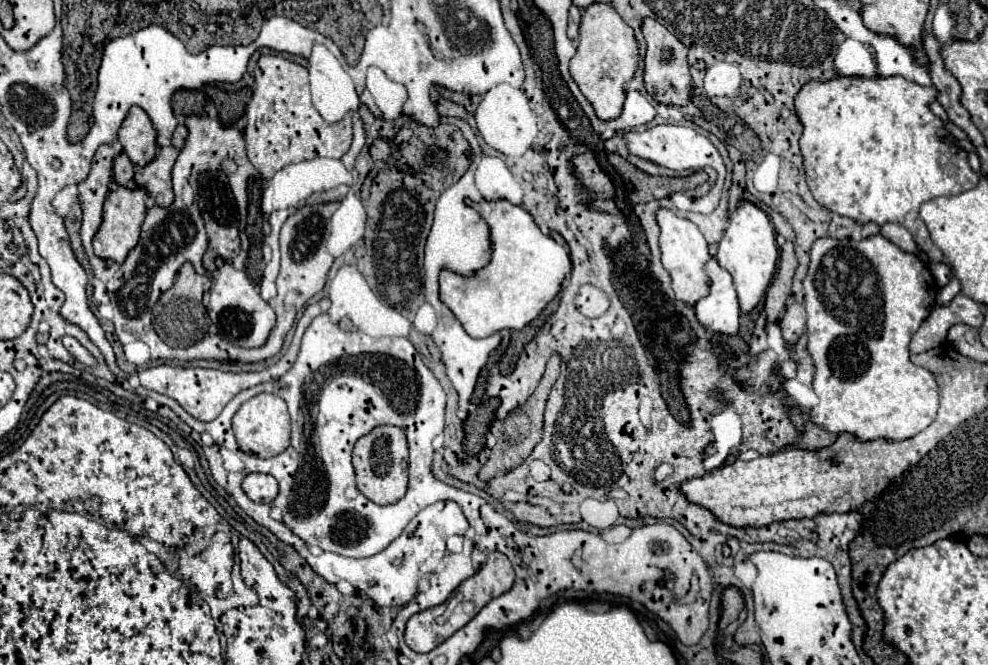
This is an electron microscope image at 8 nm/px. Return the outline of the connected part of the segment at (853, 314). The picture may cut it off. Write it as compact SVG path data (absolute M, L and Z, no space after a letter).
M881 234L863 238L859 242L853 240L835 240L835 238L819 238L815 240L813 248L811 248L811 264L809 264L809 272L807 278L803 280L803 290L805 290L805 308L807 308L807 352L813 358L815 364L815 376L813 376L813 390L819 396L819 404L809 412L809 420L817 426L821 426L823 430L831 432L831 434L851 434L855 440L859 442L871 442L871 440L887 440L887 442L899 442L899 440L909 440L913 436L917 436L919 432L923 432L937 416L937 408L939 408L939 396L937 396L937 384L935 378L929 370L915 366L909 360L909 340L911 334L921 326L921 322L929 316L933 304L935 304L935 294L937 294L937 284L929 272L929 268L915 256L909 254L905 250L901 250L899 246L895 246L893 242L889 242L887 238L883 238Z

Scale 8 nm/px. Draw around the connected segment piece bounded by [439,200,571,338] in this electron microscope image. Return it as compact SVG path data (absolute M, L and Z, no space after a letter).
M465 200L465 204L477 208L489 226L491 260L469 276L443 270L439 274L439 298L473 338L485 338L503 328L521 330L557 296L563 278L571 270L569 254L561 244L545 236L521 206L507 200L483 200L479 204Z

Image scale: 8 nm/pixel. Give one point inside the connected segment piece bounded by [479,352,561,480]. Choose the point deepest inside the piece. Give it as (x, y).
(515, 437)

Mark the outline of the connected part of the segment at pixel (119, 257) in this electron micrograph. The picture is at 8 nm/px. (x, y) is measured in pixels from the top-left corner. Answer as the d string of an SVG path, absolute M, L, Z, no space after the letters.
M119 186L117 190L109 192L109 196L105 198L105 204L103 204L103 222L97 230L97 234L93 236L93 250L99 258L103 258L103 260L111 258L117 264L125 262L129 250L135 248L135 244L139 240L139 230L141 230L145 210L147 210L145 200L147 200L147 194L141 188L129 190L129 188Z

